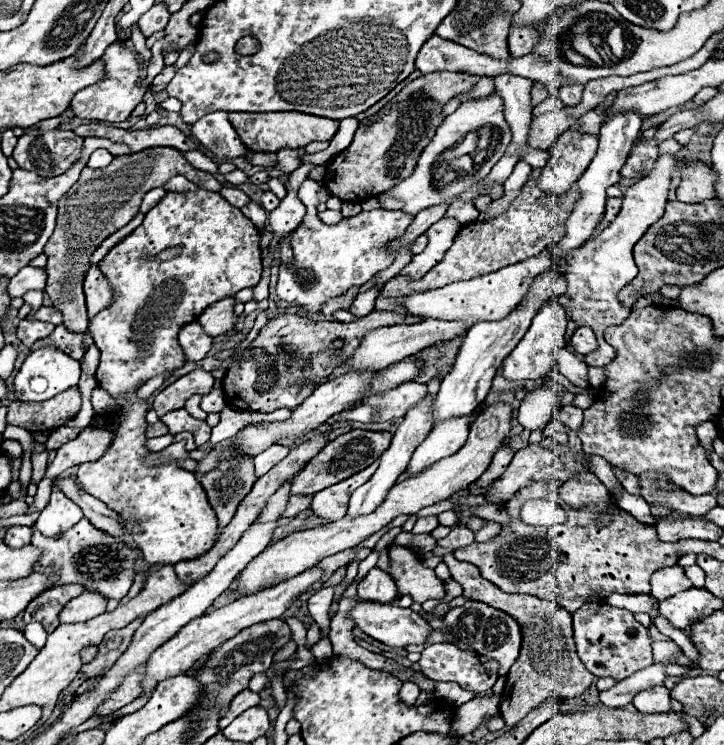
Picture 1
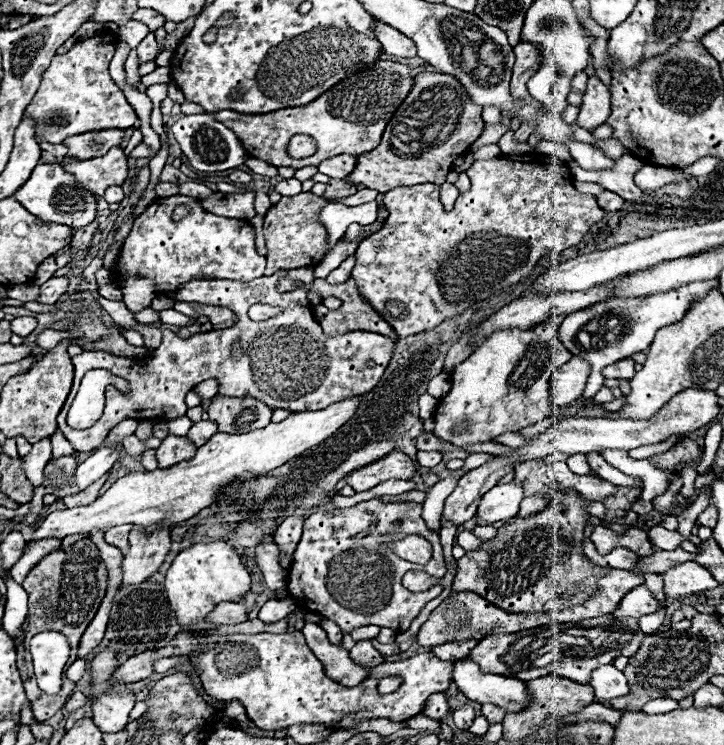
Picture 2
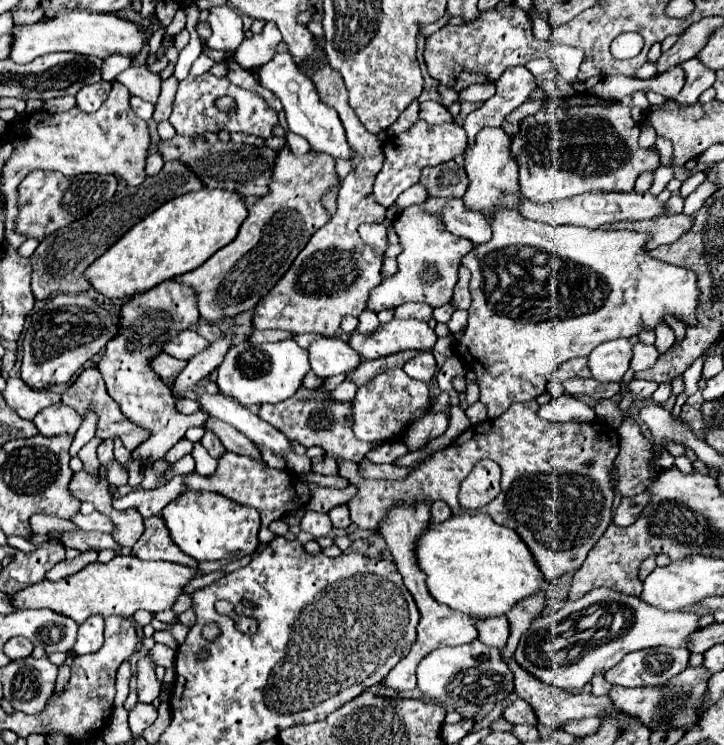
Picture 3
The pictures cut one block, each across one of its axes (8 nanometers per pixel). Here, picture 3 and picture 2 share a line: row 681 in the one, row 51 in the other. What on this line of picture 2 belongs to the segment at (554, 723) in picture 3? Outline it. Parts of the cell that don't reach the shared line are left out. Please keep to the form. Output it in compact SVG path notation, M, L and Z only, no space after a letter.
M520 42L516 48L514 48L514 54L516 54L516 62L514 62L514 68L512 68L512 82L510 82L510 88L512 88L512 94L520 100L524 98L530 98L528 90L526 90L526 82L532 78L532 74L538 70L540 66L540 60L542 60L542 50L538 46L532 46L532 44L526 44L526 42Z

